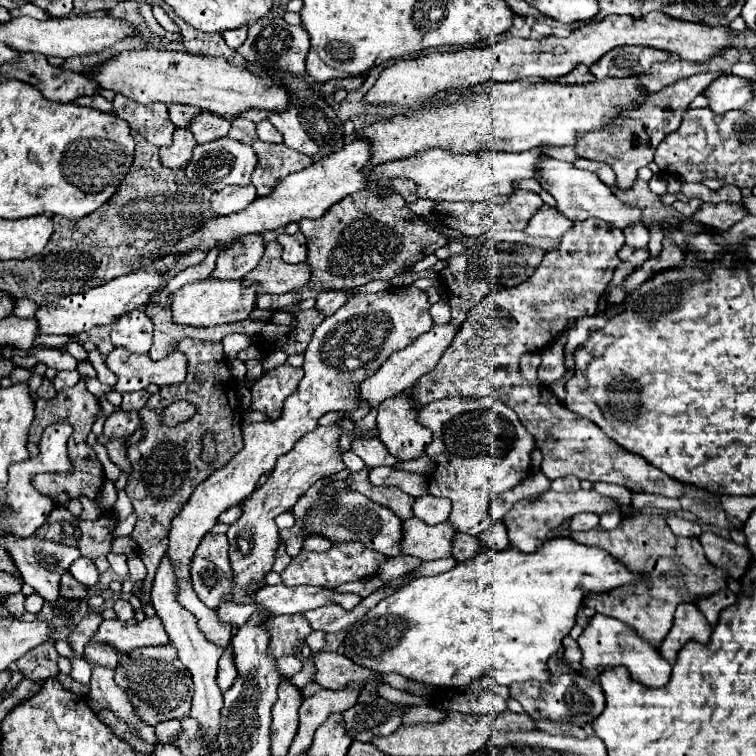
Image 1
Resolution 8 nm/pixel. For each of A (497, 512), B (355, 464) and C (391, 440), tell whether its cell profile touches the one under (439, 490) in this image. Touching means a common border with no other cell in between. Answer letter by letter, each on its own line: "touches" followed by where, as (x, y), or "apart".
A: touches (489, 513)
B: apart
C: touches (425, 426)

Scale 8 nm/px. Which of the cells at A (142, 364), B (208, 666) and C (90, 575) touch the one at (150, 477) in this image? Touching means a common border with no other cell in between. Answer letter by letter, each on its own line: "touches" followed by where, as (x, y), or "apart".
A: touches (186, 370)
B: touches (153, 578)
C: apart

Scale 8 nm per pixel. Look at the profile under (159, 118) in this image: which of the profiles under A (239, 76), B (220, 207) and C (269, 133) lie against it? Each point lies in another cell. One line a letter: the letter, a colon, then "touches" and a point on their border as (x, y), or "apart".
A: touches (140, 102)
B: apart
C: apart

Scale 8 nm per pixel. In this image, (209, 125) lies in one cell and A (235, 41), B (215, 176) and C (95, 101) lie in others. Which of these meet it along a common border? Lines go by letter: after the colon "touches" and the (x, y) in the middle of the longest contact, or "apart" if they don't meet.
A: apart
B: touches (212, 140)
C: apart

